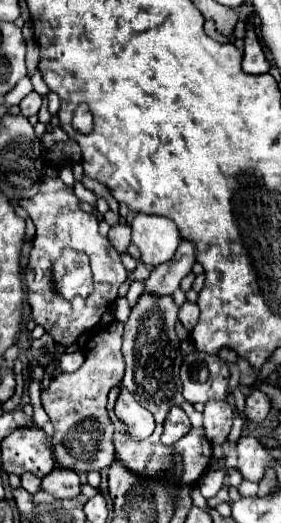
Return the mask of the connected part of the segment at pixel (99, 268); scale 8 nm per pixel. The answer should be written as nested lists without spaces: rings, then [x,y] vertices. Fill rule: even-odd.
[[[49,178],[43,182],[39,194],[27,200],[19,200],[19,206],[27,210],[29,218],[33,220],[37,232],[33,238],[33,248],[29,256],[29,264],[25,268],[25,284],[27,284],[27,302],[31,306],[31,318],[35,324],[43,326],[57,344],[71,346],[79,334],[91,330],[101,320],[101,314],[111,308],[117,298],[119,286],[127,280],[127,270],[121,264],[119,252],[111,246],[107,238],[97,232],[97,218],[95,214],[85,214],[79,208],[79,200],[75,198],[73,190],[67,188],[59,178]],[[65,246],[75,250],[83,250],[91,260],[91,270],[95,274],[95,288],[85,300],[63,300],[55,294],[51,286],[51,262],[59,258]]]

